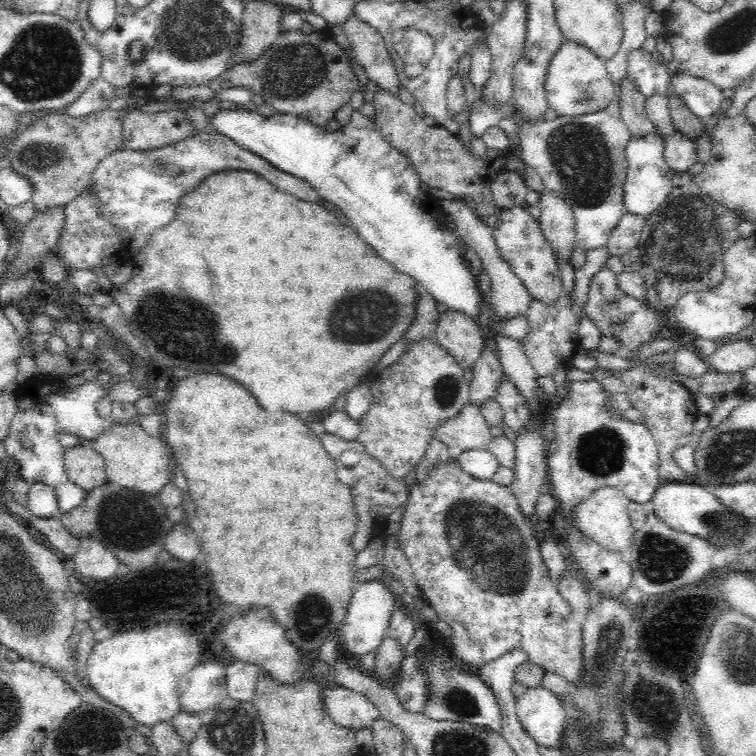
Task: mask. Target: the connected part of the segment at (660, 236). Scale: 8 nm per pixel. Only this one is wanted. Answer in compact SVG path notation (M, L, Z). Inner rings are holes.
M688 172L674 174L672 192L668 200L646 218L638 246L642 264L656 272L654 292L658 302L670 310L674 310L688 292L698 294L700 290L716 288L722 282L724 252L736 238L740 238L736 232L736 222L740 222L740 216L702 194L692 178L694 176Z

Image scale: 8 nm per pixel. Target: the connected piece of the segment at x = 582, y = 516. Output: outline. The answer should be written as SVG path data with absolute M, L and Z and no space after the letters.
M602 486L602 488L596 488L596 492L590 492L590 496L586 496L584 500L580 500L580 504L576 504L572 512L572 522L580 532L588 534L588 538L596 540L600 546L628 552L630 540L634 534L630 526L630 504L632 502L626 498L624 490L614 486Z

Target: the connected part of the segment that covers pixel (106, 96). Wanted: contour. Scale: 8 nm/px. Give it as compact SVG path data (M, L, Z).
M98 78L64 110L64 114L72 116L72 118L80 118L80 116L94 114L98 110L106 110L110 100L116 98L114 94L116 94L116 90L112 90L102 78Z

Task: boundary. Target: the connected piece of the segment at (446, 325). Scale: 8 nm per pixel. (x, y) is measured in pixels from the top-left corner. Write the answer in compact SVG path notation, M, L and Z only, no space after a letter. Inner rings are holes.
M462 312L440 314L436 326L436 344L446 348L462 370L472 370L484 352L488 334L474 324L476 320Z

